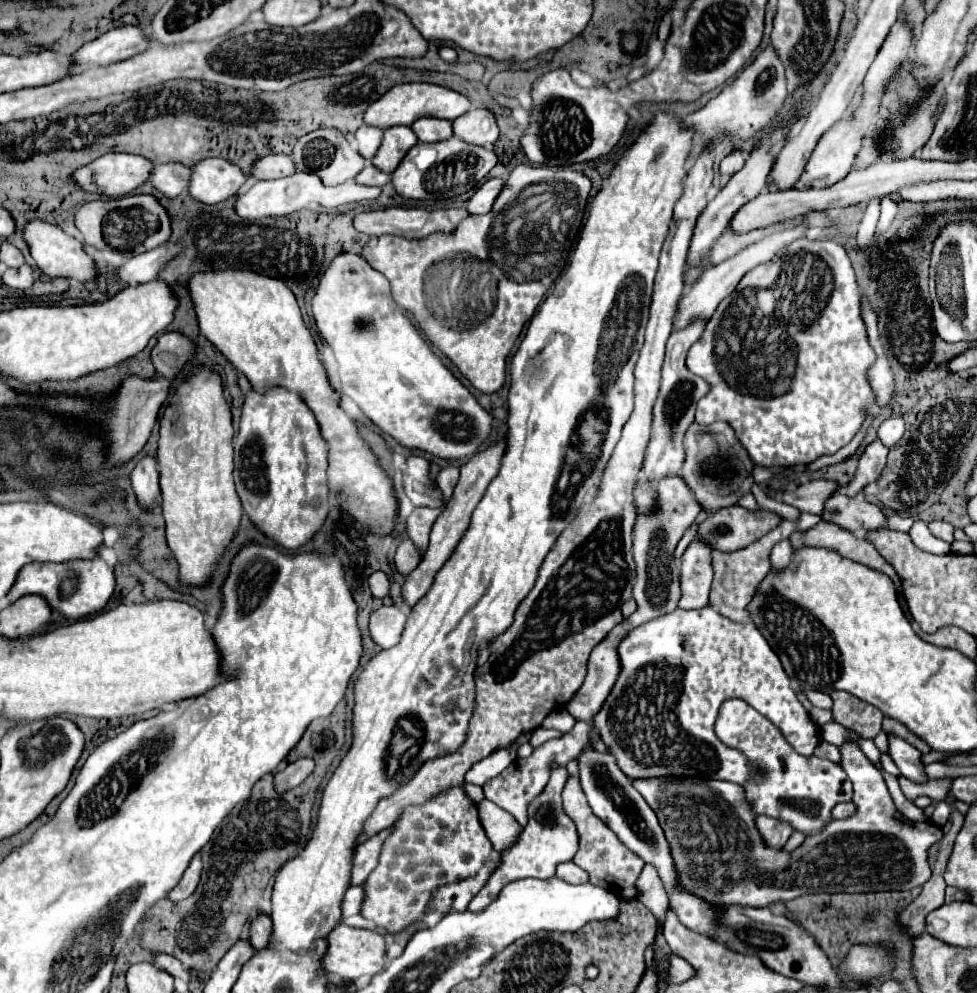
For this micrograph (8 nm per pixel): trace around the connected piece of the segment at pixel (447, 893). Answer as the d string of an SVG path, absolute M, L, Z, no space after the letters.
M493 859L487 861L487 865L483 865L483 869L479 869L475 877L469 877L467 881L461 881L459 885L445 885L443 889L437 889L431 899L431 909L427 909L427 913L439 911L441 915L445 915L449 911L467 911L469 901L481 889L483 881L487 881L487 873L491 869L495 869Z

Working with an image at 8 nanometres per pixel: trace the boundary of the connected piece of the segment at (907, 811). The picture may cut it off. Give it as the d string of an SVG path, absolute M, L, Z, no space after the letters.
M883 771L883 777L885 777L885 781L887 781L889 793L891 793L891 797L893 797L897 809L899 809L907 819L913 819L913 821L931 821L931 819L925 815L923 809L915 807L909 799L905 799L905 795L903 795L901 789L899 789L899 783L897 783L897 777L895 777L895 775Z

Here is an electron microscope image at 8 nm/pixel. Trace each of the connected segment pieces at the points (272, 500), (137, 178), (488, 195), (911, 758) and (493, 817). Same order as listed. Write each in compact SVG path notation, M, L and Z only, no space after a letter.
M279 385L265 393L249 389L233 449L235 487L249 519L281 547L301 547L323 525L331 505L325 475L329 447L313 411L297 391Z
M107 153L77 169L71 179L87 193L121 197L149 179L153 163L131 153Z
M487 179L477 191L475 195L467 201L467 211L473 213L487 213L495 201L495 197L499 195L499 189L503 187L503 179Z
M887 735L889 741L889 755L899 767L901 775L905 775L911 781L927 781L927 775L923 773L923 763L921 763L921 753L909 745L905 739L897 735Z
M483 799L479 803L479 819L487 837L493 841L493 847L497 853L507 849L509 841L515 839L515 835L519 835L523 829L505 809L497 807L489 799Z

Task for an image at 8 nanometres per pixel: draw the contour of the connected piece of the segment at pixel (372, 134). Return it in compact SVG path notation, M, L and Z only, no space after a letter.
M361 125L357 129L357 151L367 161L373 159L373 153L379 149L381 141L383 141L383 129L371 127L371 125Z

